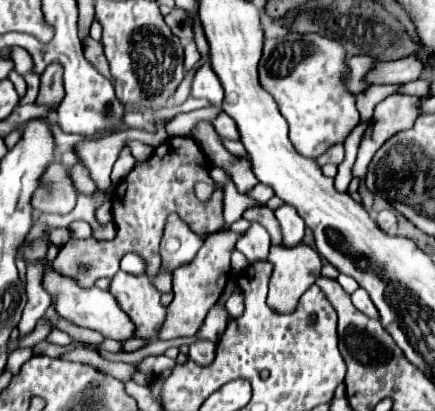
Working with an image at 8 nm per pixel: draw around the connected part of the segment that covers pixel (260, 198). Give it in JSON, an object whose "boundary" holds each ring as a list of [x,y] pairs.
{"boundary":[[[258,183],[250,193],[248,193],[252,199],[256,199],[258,203],[266,203],[270,197],[274,197],[274,191],[268,187],[268,185],[262,185],[262,183]]]}

